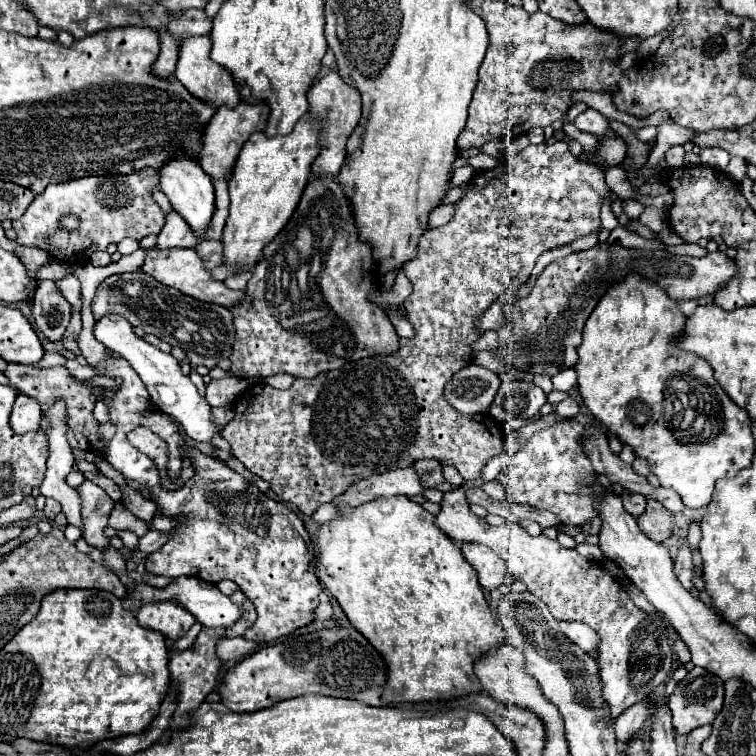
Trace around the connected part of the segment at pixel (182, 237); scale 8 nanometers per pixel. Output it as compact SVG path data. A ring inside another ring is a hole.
M174 210L170 214L166 214L166 224L164 224L162 232L158 234L156 248L162 248L162 250L164 248L176 248L176 246L194 248L196 244L198 244L198 238L190 230L188 222Z

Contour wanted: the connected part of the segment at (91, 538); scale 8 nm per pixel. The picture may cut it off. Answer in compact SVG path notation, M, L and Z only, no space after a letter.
M84 482L78 486L82 496L82 524L84 524L84 540L92 548L106 550L110 546L110 538L104 534L108 526L108 516L114 508L112 498L96 484Z

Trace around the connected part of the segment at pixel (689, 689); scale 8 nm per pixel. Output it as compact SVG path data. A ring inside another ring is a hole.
M694 666L668 698L674 716L674 730L678 734L688 734L698 726L712 724L722 710L722 702L724 682L714 678L708 670Z

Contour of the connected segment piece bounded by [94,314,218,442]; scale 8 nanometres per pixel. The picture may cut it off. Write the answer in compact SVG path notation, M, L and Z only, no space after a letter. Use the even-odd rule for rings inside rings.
M108 314L104 316L96 328L94 328L94 336L112 352L118 352L120 356L124 356L130 366L136 370L136 374L140 376L140 380L144 382L144 386L148 388L150 392L150 398L152 402L156 404L158 410L174 416L186 430L186 434L192 438L192 440L198 440L198 442L212 442L212 436L218 434L216 426L212 424L210 420L210 404L206 404L206 400L198 394L196 386L190 382L188 376L182 374L180 370L180 364L178 360L172 356L172 354L166 354L158 348L154 348L152 344L148 344L146 340L138 338L134 332L132 332L132 324L118 316L118 314Z

